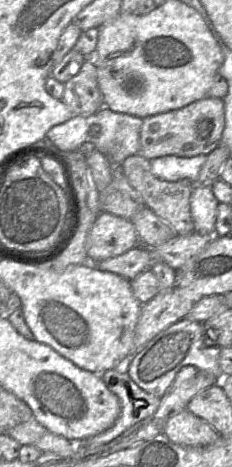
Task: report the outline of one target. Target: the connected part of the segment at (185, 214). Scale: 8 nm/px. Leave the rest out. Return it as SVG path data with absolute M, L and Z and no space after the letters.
M140 154L131 155L131 156L127 157L121 163L121 165L114 166L114 167L119 167L121 169L122 173L128 179L128 182L130 183L130 185L142 196L146 207L149 208L150 210L152 210L157 216L159 216L166 223L168 223L171 226L171 228L175 231L176 234L178 234L178 235L187 235L187 234L191 234L191 233L195 232L195 230L194 230L194 222L192 220L191 211L190 211L190 196L191 196L191 191L193 189L193 183L189 179L181 179L181 180L178 180L178 181L175 181L175 182L169 182L169 181L165 181L165 180L159 179L151 171L150 160L144 158Z

